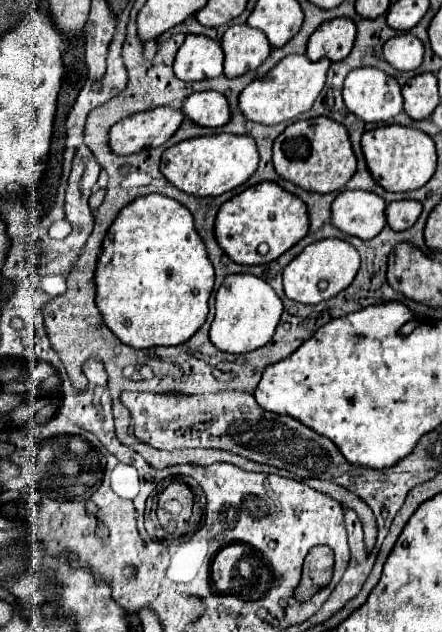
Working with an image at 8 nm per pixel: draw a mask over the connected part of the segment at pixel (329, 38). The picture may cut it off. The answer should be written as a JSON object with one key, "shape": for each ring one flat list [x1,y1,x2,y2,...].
{"shape":[[338,17,320,25,310,35,306,55,312,57,312,61,318,61,320,57,328,57,330,61,342,61,352,51,354,39,356,39,354,21]]}

